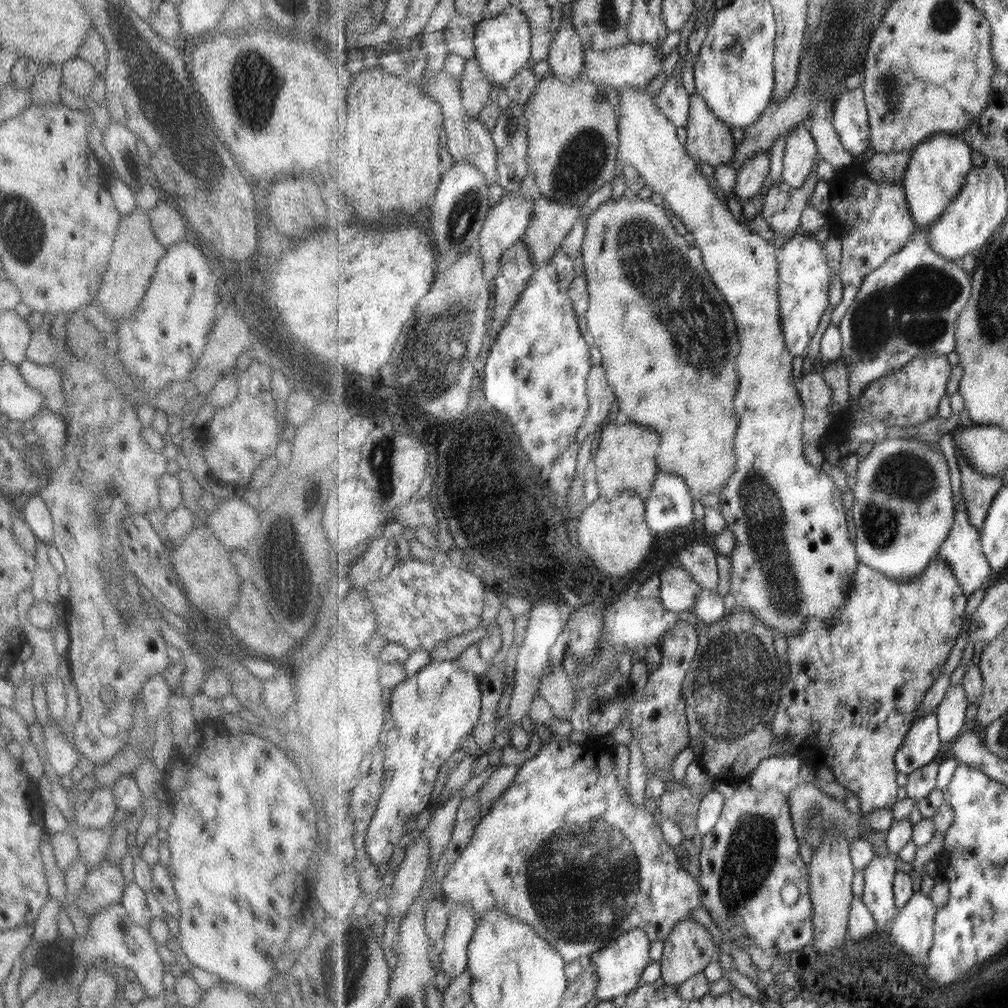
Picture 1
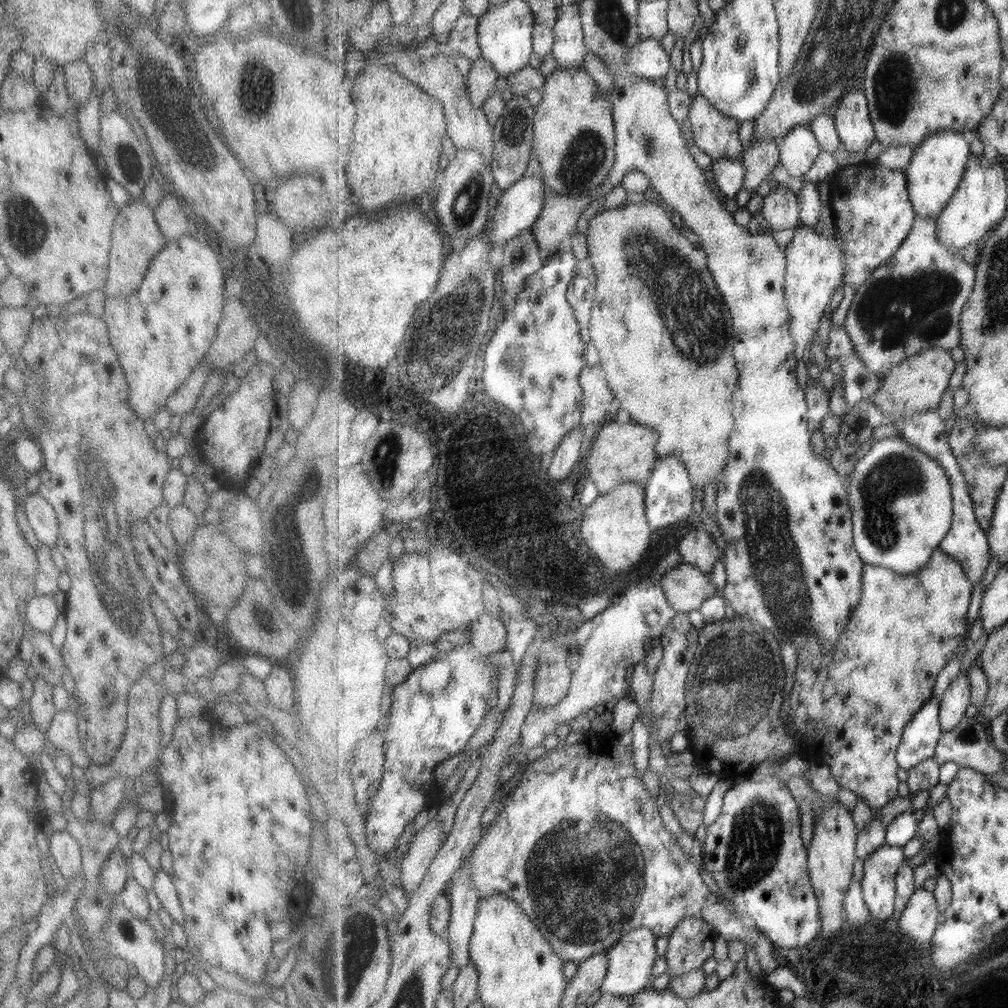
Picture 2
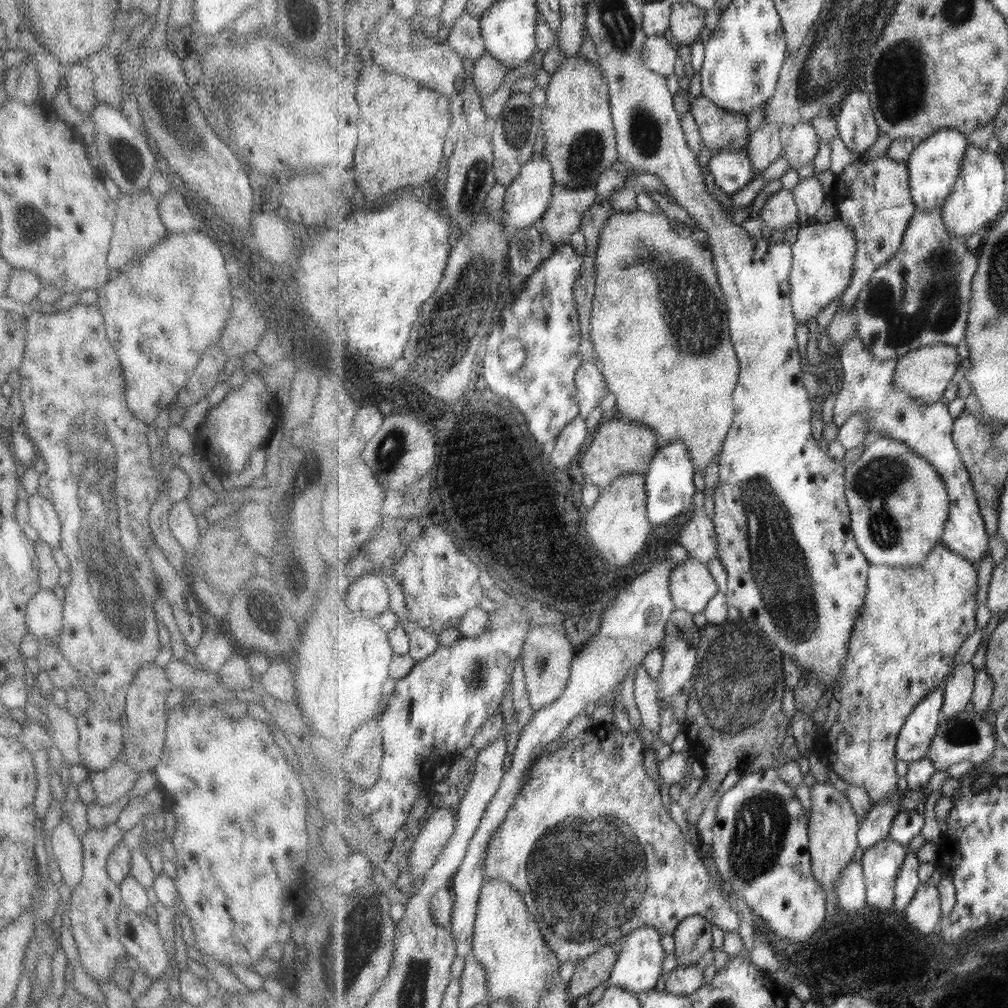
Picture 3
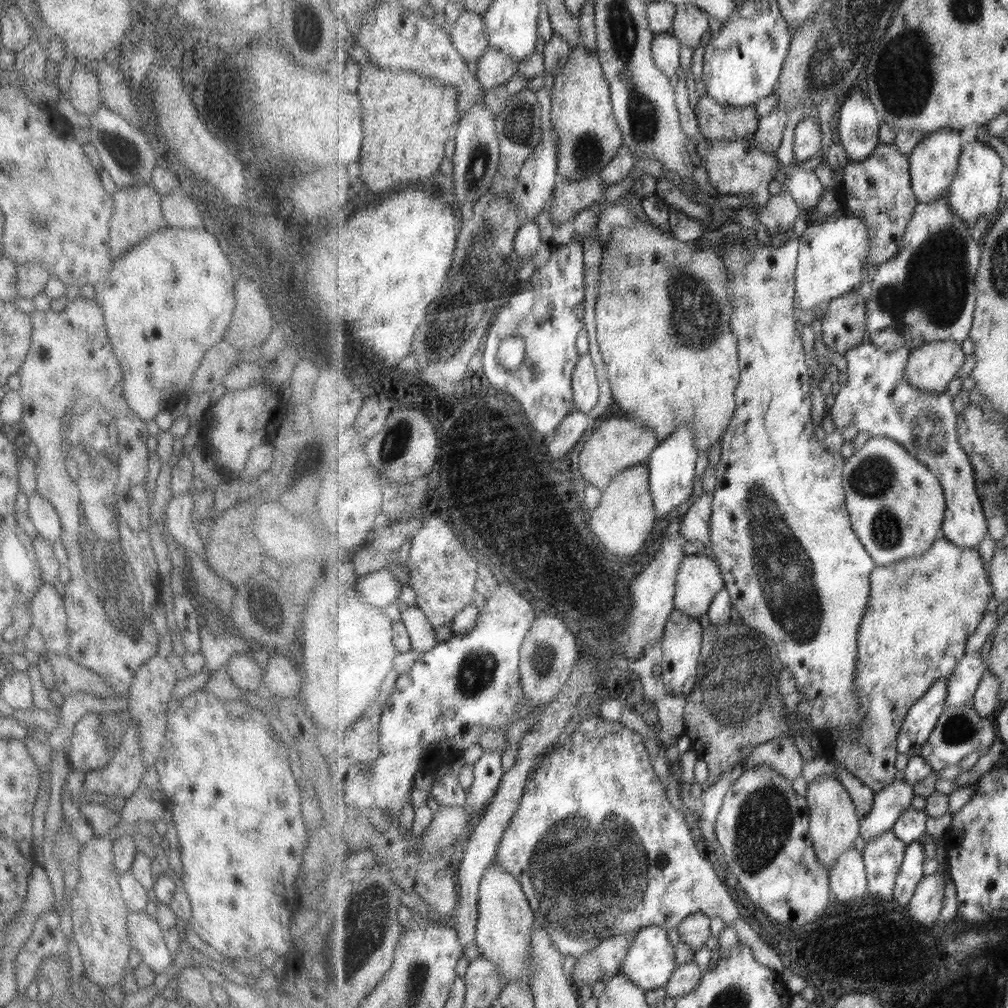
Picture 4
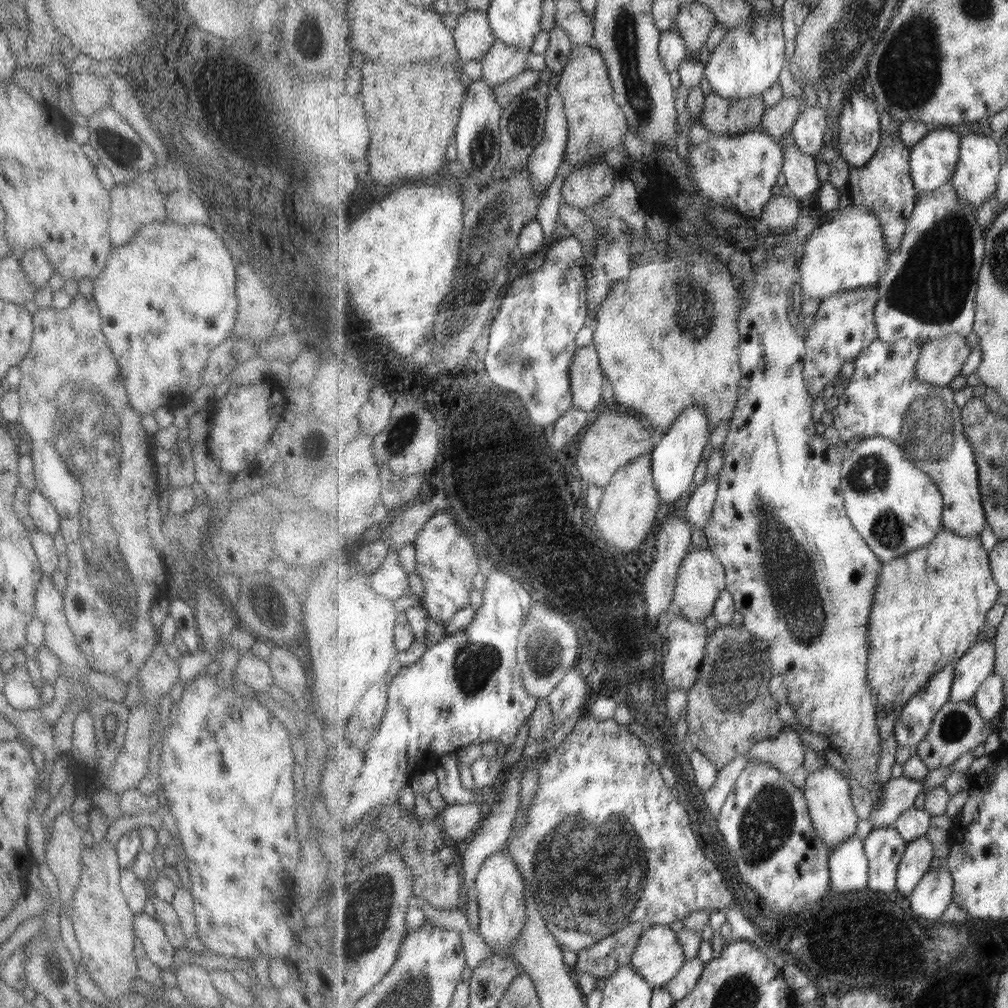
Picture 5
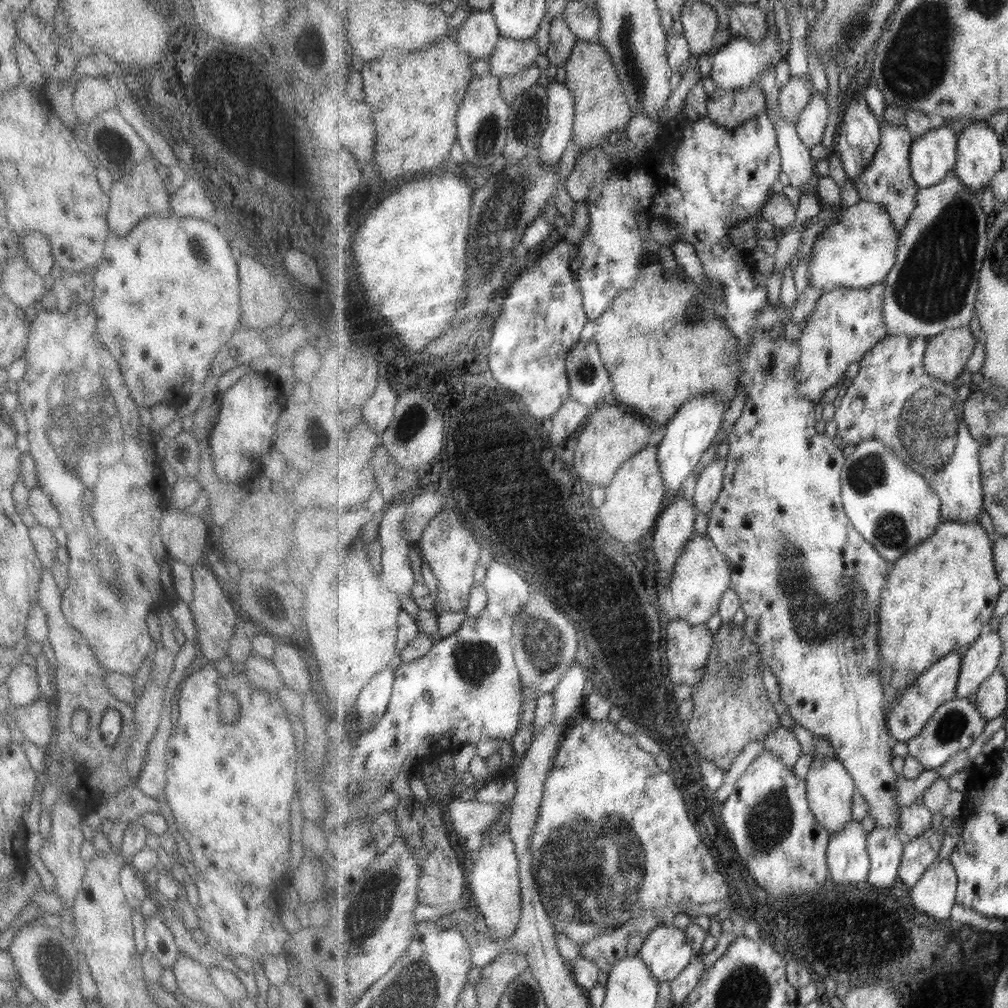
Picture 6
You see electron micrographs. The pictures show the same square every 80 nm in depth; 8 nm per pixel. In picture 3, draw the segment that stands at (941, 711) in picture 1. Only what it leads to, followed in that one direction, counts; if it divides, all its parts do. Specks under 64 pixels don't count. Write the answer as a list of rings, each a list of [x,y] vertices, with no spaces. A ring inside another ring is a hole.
[[[969,662],[957,666],[944,681],[945,698],[942,708],[944,719],[957,716],[967,708],[967,704],[972,703],[977,671]]]

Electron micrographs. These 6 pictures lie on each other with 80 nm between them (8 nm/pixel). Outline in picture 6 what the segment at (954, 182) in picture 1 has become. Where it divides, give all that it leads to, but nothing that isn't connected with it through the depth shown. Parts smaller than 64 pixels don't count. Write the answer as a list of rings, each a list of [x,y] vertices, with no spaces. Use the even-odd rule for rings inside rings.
[[[950,126],[930,130],[911,146],[912,177],[921,189],[942,184],[954,172],[957,163],[957,132]]]

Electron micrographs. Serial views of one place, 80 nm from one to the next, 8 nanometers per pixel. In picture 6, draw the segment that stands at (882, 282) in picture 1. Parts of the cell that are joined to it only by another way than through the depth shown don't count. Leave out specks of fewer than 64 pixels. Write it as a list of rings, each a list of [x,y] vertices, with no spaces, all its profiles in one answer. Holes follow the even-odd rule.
[[[955,172],[942,184],[920,189],[917,196],[918,208],[900,234],[897,262],[884,283],[887,287],[884,312],[888,336],[939,336],[950,328],[967,326],[976,312],[979,272],[987,252],[987,228],[993,214],[985,215],[980,196],[963,185]]]

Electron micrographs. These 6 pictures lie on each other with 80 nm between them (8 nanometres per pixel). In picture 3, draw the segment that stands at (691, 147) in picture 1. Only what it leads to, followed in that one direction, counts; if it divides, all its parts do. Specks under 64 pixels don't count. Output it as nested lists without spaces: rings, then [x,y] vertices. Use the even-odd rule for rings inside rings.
[[[702,94],[692,99],[690,112],[698,125],[702,142],[710,151],[737,151],[748,147],[750,134],[747,131],[747,114],[744,112],[725,110]]]

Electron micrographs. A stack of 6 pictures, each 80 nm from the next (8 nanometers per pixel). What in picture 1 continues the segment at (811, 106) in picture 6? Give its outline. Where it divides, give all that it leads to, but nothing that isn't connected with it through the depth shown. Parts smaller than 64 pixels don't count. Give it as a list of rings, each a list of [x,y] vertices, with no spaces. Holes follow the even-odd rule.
[[[805,125],[795,127],[785,138],[782,181],[793,188],[803,187],[815,160],[820,160],[819,148],[811,131]]]

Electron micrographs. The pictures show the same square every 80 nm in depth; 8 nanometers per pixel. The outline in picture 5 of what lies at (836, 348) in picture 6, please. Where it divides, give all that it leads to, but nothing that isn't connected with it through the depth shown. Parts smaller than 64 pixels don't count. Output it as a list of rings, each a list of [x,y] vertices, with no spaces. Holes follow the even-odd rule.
[[[877,286],[842,291],[839,295],[831,296],[831,299],[822,300],[819,309],[810,318],[812,323],[807,325],[807,333],[804,336],[807,347],[804,375],[810,386],[810,391],[815,397],[822,396],[822,392],[829,382],[835,382],[845,362],[854,361],[863,349],[866,349],[874,340],[878,339],[878,326],[875,324],[875,307],[879,298],[878,292]]]

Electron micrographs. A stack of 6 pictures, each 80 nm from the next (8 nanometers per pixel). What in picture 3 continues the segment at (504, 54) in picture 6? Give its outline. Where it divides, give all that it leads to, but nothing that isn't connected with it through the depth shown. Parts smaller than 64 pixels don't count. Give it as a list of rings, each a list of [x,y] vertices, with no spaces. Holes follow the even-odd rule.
[[[486,52],[482,58],[474,62],[474,83],[483,99],[499,90],[508,72],[509,68],[499,62],[490,52]]]

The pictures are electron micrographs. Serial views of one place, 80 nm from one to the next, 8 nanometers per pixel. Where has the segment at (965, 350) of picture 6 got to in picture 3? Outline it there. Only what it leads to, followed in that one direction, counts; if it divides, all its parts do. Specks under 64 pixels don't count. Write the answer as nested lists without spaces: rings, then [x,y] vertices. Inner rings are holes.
[[[935,344],[911,351],[898,360],[894,386],[900,388],[903,393],[922,400],[923,404],[935,404],[943,398],[945,390],[949,388],[961,360],[957,354],[957,347],[948,344]]]

